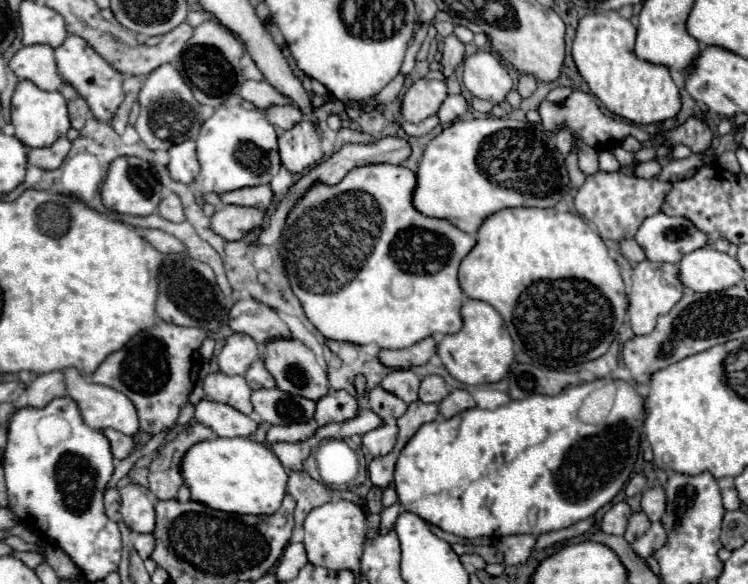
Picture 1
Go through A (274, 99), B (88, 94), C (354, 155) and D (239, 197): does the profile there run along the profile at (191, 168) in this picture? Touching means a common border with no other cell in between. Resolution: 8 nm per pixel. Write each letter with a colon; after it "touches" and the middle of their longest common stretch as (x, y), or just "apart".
A: apart
B: apart
C: apart
D: apart

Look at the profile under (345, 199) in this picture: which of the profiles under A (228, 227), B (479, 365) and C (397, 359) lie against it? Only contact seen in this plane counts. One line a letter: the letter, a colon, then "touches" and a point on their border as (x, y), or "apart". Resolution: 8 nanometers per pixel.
A: apart
B: touches (462, 319)
C: touches (405, 347)

